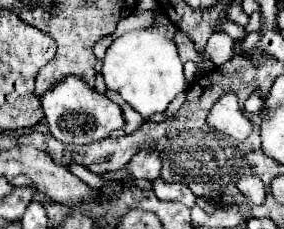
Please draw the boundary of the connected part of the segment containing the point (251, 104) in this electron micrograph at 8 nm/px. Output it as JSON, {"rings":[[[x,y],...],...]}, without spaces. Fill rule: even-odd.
{"rings":[[[253,91],[245,101],[245,111],[255,113],[255,111],[261,111],[261,109],[263,109],[263,97],[261,97],[261,93]]]}

